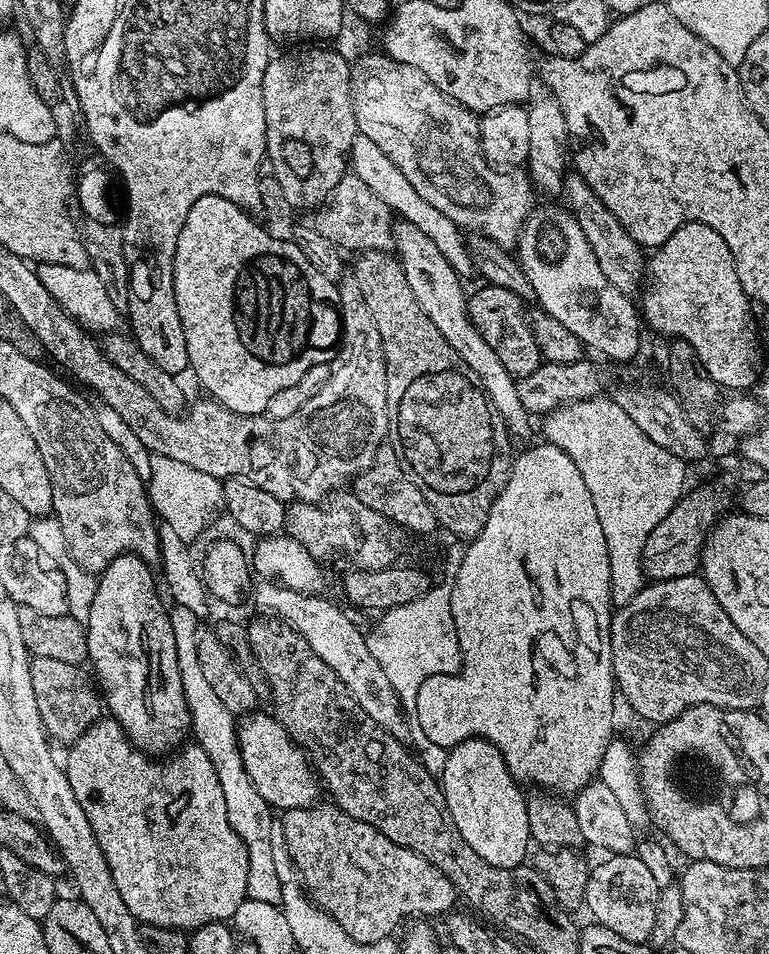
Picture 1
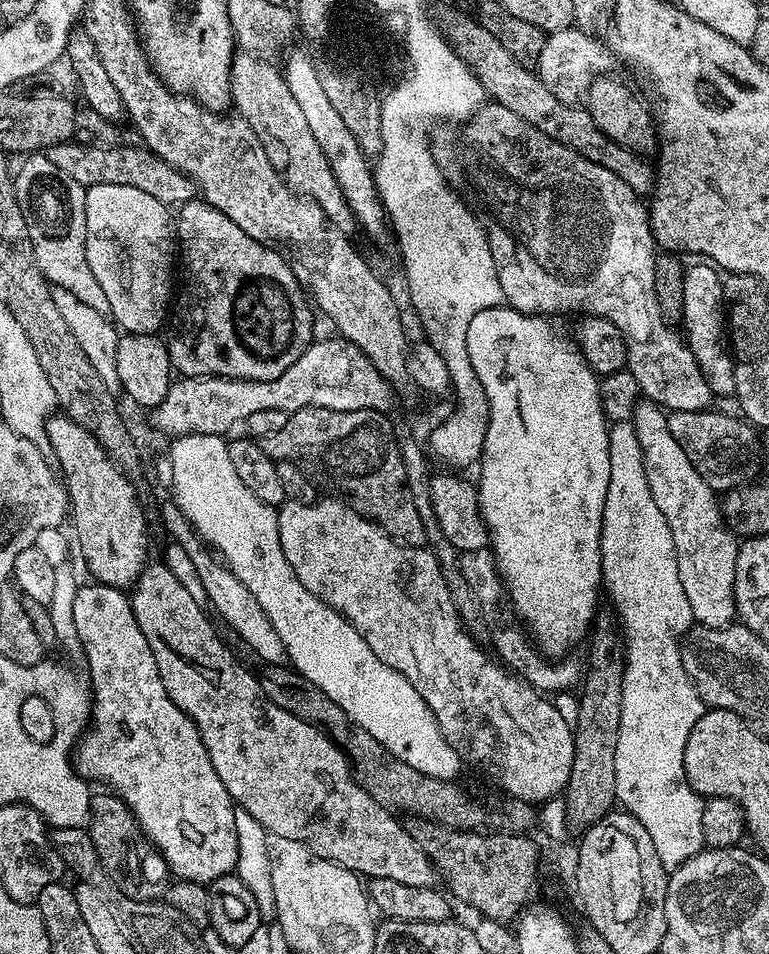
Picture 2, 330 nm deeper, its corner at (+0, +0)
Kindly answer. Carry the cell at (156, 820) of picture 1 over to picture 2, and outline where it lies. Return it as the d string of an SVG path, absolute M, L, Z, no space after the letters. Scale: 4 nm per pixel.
M88 582L88 585L77 587L76 597L74 598L74 626L78 630L78 638L84 656L88 659L86 672L90 677L90 687L92 689L92 715L90 717L90 727L80 737L74 749L74 767L76 773L83 776L89 782L95 780L105 780L107 787L115 795L123 800L124 805L136 815L136 821L140 823L140 831L148 837L151 845L156 851L161 852L164 861L168 863L169 873L176 880L189 880L190 882L200 883L205 886L213 880L222 878L235 873L236 863L238 862L238 830L234 830L234 801L231 794L222 786L222 778L218 778L218 770L214 770L214 762L210 762L210 754L194 726L194 722L166 694L166 686L162 686L162 678L158 674L158 666L154 662L154 654L150 650L150 642L146 642L146 634L138 626L134 618L132 601L121 589L111 588L109 584L99 582Z

